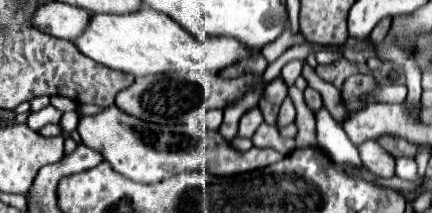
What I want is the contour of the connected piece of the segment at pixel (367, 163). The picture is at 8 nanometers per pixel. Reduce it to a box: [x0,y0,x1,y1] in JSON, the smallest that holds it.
[360,142,394,178]

